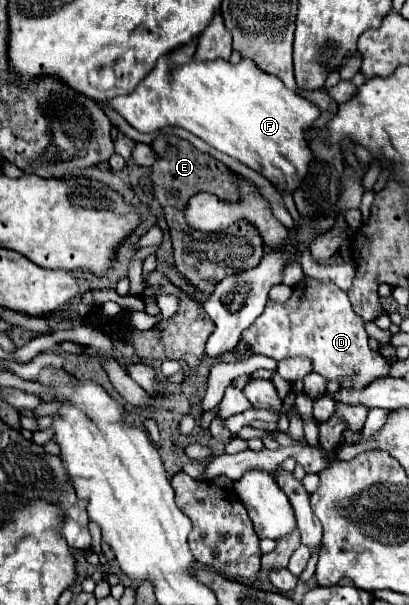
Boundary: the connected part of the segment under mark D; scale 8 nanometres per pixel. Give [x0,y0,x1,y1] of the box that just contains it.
[243,277,389,390]

